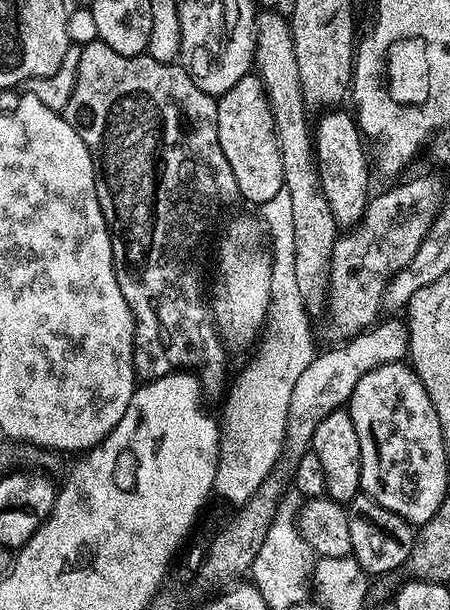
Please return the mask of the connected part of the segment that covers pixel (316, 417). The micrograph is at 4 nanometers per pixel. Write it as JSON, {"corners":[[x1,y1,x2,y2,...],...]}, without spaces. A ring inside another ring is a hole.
{"corners":[[400,317,386,319,377,322,360,335,355,335,343,345,332,345,329,351,321,350,316,353,310,365,303,370,291,394,283,451,274,470,276,475,288,477,293,474,299,459,311,448,318,421,322,421,322,417,330,417,330,413,341,410,352,398,358,381,362,381,362,377,366,377,368,371,409,358,407,322]]}

